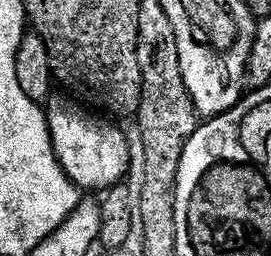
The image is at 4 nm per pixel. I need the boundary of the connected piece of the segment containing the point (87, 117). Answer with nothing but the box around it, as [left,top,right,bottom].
[46,93,128,192]

